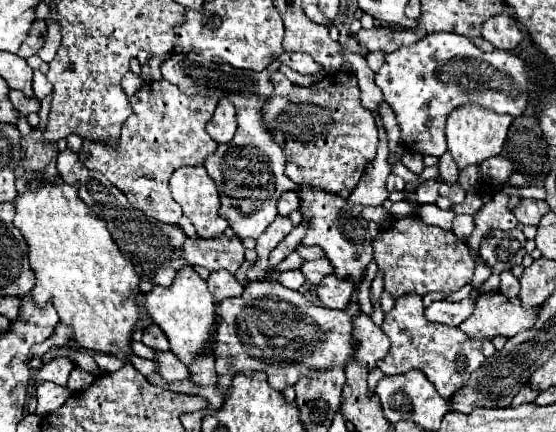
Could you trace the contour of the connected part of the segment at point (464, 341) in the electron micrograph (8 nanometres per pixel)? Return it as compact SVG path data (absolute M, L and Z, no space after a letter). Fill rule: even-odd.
M414 291L396 299L396 305L384 317L382 331L390 337L392 345L386 357L376 363L376 367L384 375L398 375L408 369L420 369L446 401L450 401L454 391L464 385L464 379L468 379L468 375L496 351L488 339L470 339L458 327L426 321L422 295Z

